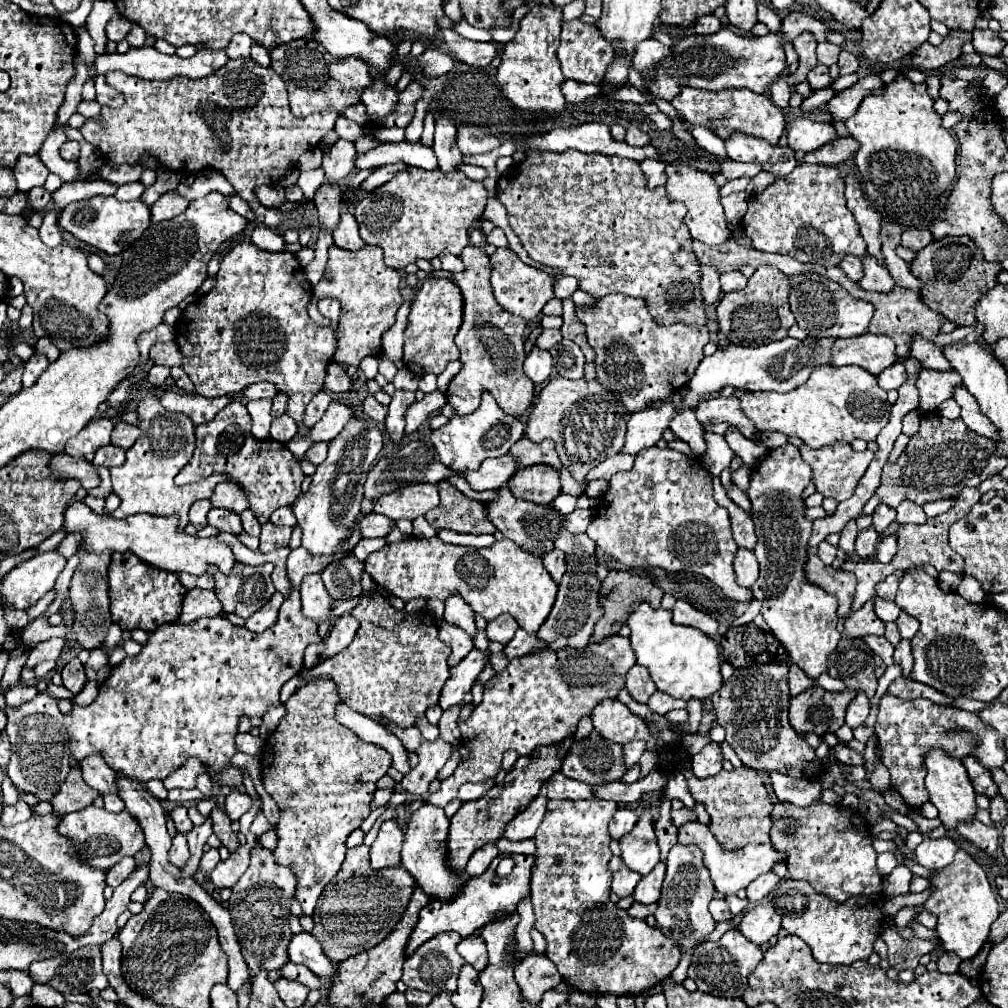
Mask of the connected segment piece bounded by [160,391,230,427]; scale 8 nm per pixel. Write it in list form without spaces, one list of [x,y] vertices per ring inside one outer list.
[[[166,391],[160,397],[160,403],[168,411],[178,411],[182,415],[188,415],[190,421],[194,423],[194,427],[212,421],[216,417],[216,413],[228,405],[228,401],[230,401],[230,397],[208,399],[208,397],[200,397],[198,393],[186,395],[186,393],[174,393],[174,391]]]

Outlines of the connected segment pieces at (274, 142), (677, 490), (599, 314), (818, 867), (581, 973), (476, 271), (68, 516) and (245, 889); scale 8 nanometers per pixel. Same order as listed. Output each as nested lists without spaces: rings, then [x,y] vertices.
[[[232,59],[212,77],[198,81],[146,81],[120,71],[112,71],[106,73],[106,83],[124,95],[124,105],[120,109],[102,107],[98,117],[86,119],[86,123],[80,127],[80,133],[94,149],[100,151],[100,155],[108,163],[136,165],[146,155],[150,155],[158,159],[162,167],[182,173],[200,173],[214,169],[222,173],[232,183],[236,193],[250,205],[254,221],[272,229],[282,229],[286,225],[286,213],[282,213],[280,209],[264,207],[256,199],[254,189],[258,185],[278,183],[288,171],[296,169],[300,155],[316,147],[338,119],[338,113],[332,111],[314,113],[306,119],[292,117],[286,97],[286,85],[280,75],[272,67],[256,65],[252,59]]]
[[[670,447],[642,449],[636,455],[634,467],[630,471],[612,475],[610,487],[602,495],[596,517],[588,525],[586,533],[606,555],[618,559],[626,567],[660,567],[668,573],[696,573],[716,583],[728,599],[748,601],[752,597],[752,591],[736,585],[734,579],[732,561],[738,547],[732,539],[728,511],[720,507],[712,497],[712,473],[706,471],[698,459],[692,461],[684,453]]]
[[[612,293],[606,297],[600,297],[594,307],[576,307],[576,317],[586,325],[586,335],[588,335],[588,343],[596,353],[594,365],[596,365],[596,381],[606,387],[622,405],[628,413],[636,413],[656,401],[662,401],[664,397],[672,395],[674,391],[682,389],[684,383],[692,377],[692,373],[696,371],[696,365],[702,361],[704,353],[702,347],[710,341],[710,333],[708,329],[696,329],[696,327],[686,327],[686,325],[658,325],[644,301],[638,297],[628,297],[628,295],[620,295],[620,293]]]
[[[790,801],[774,803],[770,813],[772,829],[770,829],[770,843],[778,853],[784,853],[788,877],[790,879],[804,879],[808,881],[818,893],[842,903],[852,895],[872,895],[882,893],[882,877],[876,871],[876,851],[872,847],[872,835],[868,829],[868,821],[860,811],[850,811],[844,807],[834,807],[822,801],[814,801],[808,807],[796,807]]]
[[[562,799],[562,801],[548,801],[548,809],[544,815],[544,821],[540,823],[534,839],[536,839],[536,869],[532,875],[532,907],[534,907],[534,915],[536,915],[536,929],[544,935],[546,939],[546,955],[556,963],[564,983],[574,989],[574,991],[582,991],[582,993],[612,993],[612,995],[642,995],[644,991],[652,989],[654,985],[662,983],[678,965],[680,961],[680,949],[678,945],[674,945],[666,935],[660,933],[658,927],[650,927],[646,921],[636,923],[634,917],[630,917],[628,913],[620,913],[620,909],[610,901],[610,881],[612,875],[608,873],[608,861],[612,857],[612,851],[608,847],[610,843],[610,833],[608,833],[608,823],[616,811],[616,803],[614,801],[602,801],[602,799],[586,799],[586,801],[570,801],[570,799]]]
[[[468,245],[460,253],[462,263],[466,265],[464,273],[452,275],[452,283],[462,291],[464,297],[464,319],[456,335],[456,345],[460,349],[460,363],[462,369],[452,379],[448,387],[448,403],[456,409],[458,415],[468,415],[478,409],[480,395],[488,389],[498,405],[510,413],[522,417],[534,399],[534,383],[522,371],[524,363],[524,331],[526,321],[522,317],[514,317],[494,297],[490,285],[492,265],[488,255],[474,245]]]
[[[72,501],[64,511],[64,529],[66,533],[80,533],[80,549],[88,553],[104,553],[104,551],[130,551],[138,555],[144,563],[156,565],[158,569],[166,569],[170,573],[190,573],[200,575],[206,573],[206,567],[214,563],[222,573],[230,573],[236,563],[230,547],[216,539],[196,539],[194,535],[178,533],[176,517],[156,517],[156,515],[130,515],[126,519],[116,519],[110,513],[94,513],[86,503]]]
[[[258,841],[250,853],[252,861],[246,873],[232,887],[232,897],[228,899],[228,911],[232,915],[232,925],[236,935],[240,935],[242,957],[250,969],[250,977],[262,969],[280,969],[288,959],[288,945],[292,941],[290,931],[290,905],[296,895],[296,875],[290,867],[278,865],[270,849],[262,847]]]

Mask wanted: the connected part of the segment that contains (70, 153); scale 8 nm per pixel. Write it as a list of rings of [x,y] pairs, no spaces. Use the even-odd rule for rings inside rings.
[[[66,141],[66,143],[60,147],[60,155],[62,155],[66,161],[78,161],[78,157],[80,157],[80,143],[78,143],[78,141]]]

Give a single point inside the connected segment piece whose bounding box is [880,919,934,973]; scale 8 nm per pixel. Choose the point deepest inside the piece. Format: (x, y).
(902, 954)

